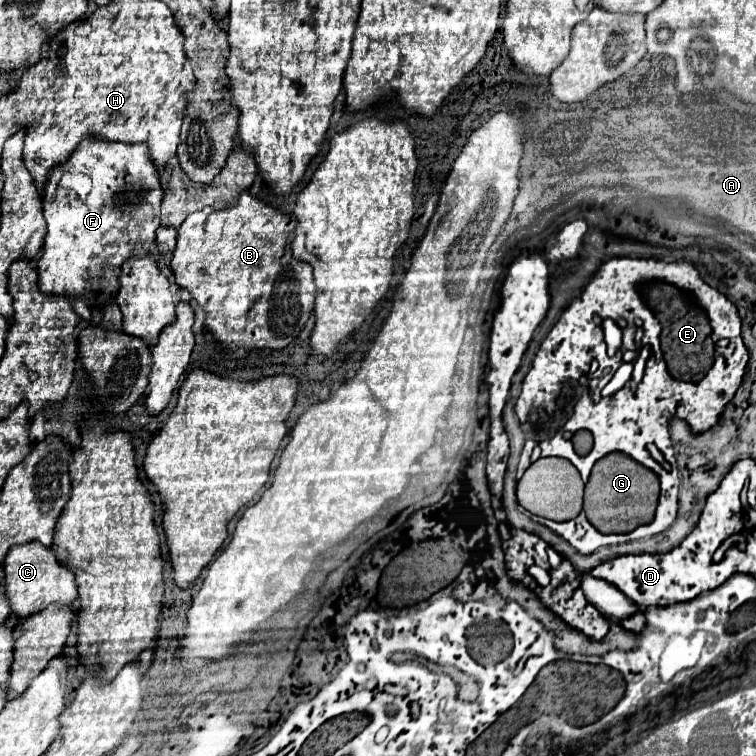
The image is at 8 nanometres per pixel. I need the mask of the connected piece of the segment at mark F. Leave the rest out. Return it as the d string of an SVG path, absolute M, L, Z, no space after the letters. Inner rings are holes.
M84 138L78 150L52 170L44 188L42 210L48 232L36 262L40 292L86 298L90 310L114 302L124 260L146 256L156 240L160 202L158 170L150 162L146 146Z

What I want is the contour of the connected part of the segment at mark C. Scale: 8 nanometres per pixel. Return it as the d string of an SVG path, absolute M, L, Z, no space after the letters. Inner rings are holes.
M40 542L14 546L4 562L4 574L6 574L6 596L8 604L16 618L24 620L50 604L58 606L72 606L72 602L78 598L76 594L76 582L70 570L66 570L58 560L54 558L52 548L44 548Z

